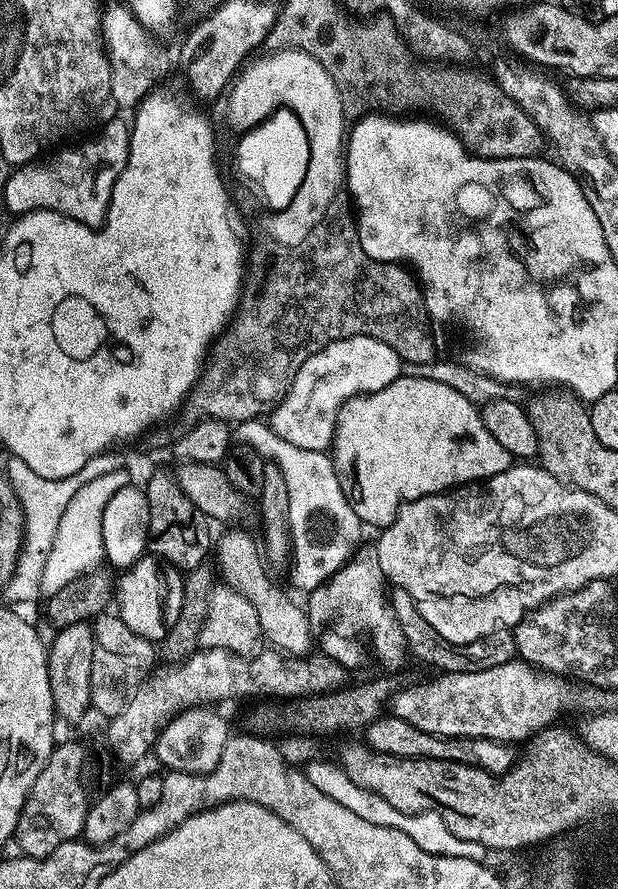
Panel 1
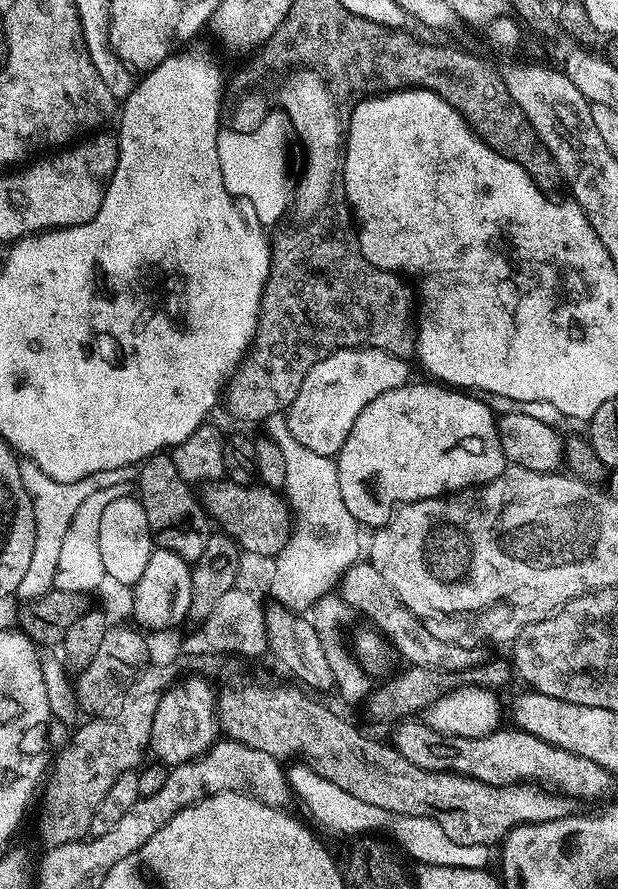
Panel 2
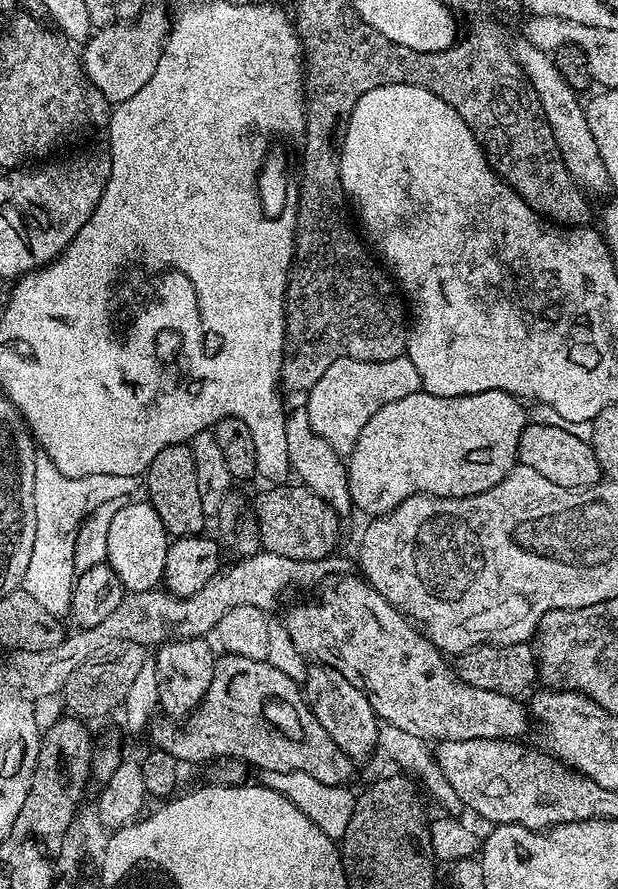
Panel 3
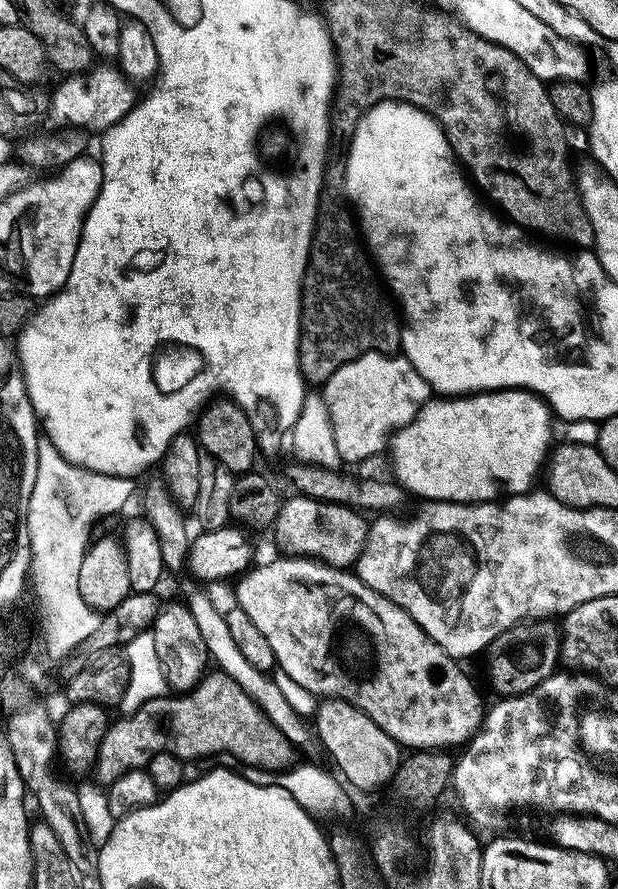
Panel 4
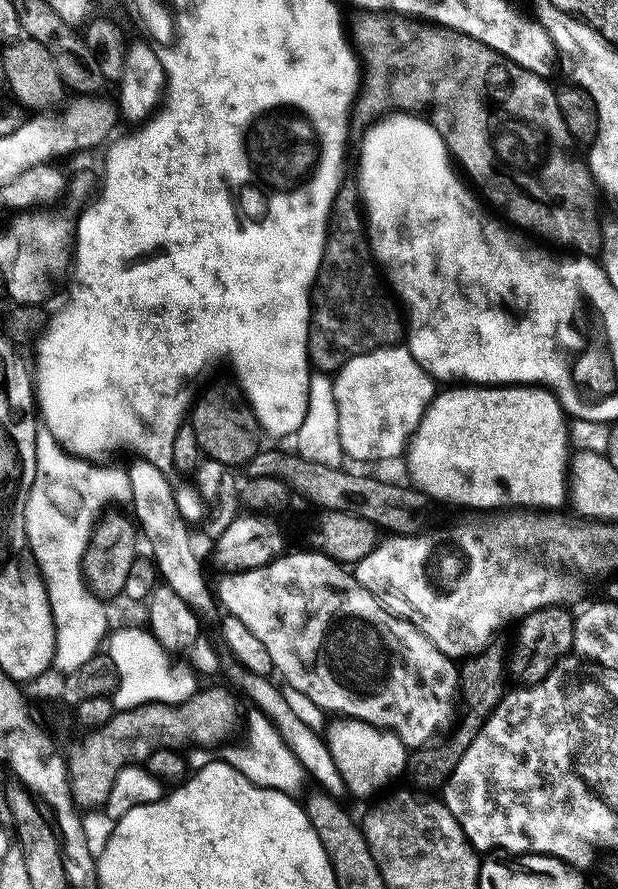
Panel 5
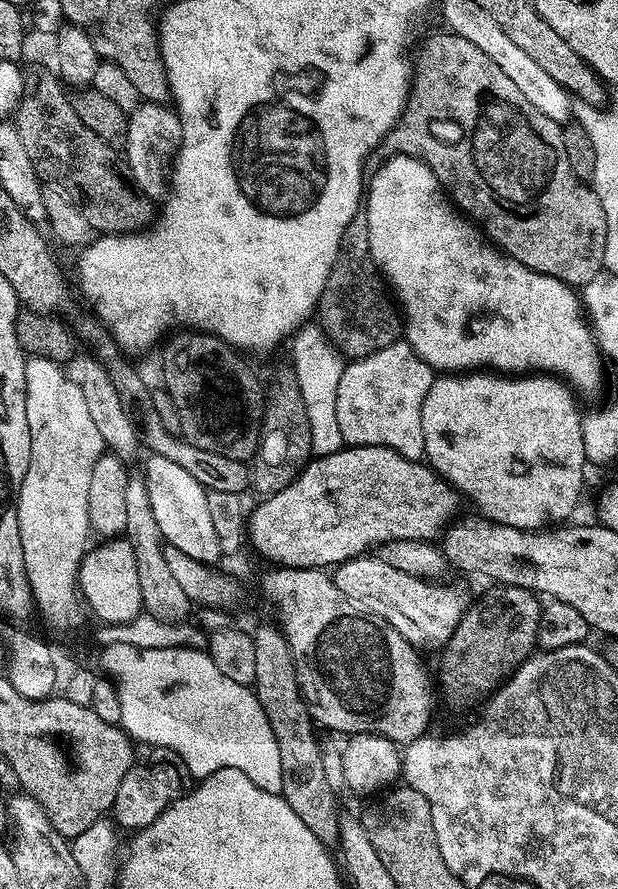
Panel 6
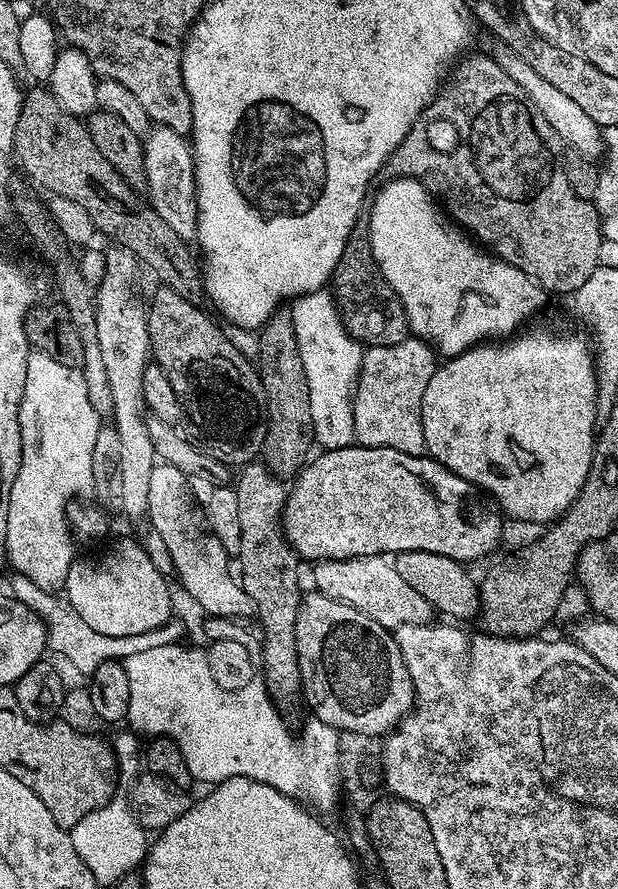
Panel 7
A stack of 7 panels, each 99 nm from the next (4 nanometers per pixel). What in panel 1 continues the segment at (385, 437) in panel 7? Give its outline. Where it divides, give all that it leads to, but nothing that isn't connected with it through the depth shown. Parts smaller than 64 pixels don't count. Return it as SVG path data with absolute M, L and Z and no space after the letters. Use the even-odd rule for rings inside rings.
M347 336L326 345L318 354L302 362L302 370L294 378L286 398L270 413L272 428L286 442L302 446L302 450L328 452L336 435L336 417L348 400L390 386L402 374L400 356L386 342L369 336Z

